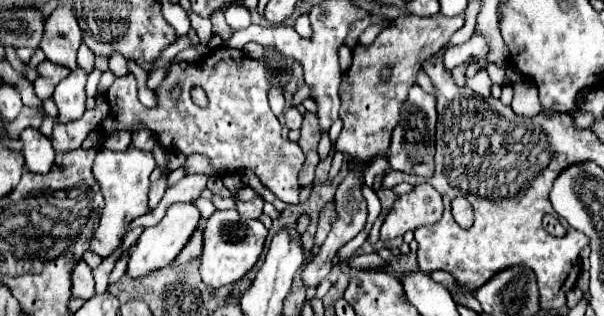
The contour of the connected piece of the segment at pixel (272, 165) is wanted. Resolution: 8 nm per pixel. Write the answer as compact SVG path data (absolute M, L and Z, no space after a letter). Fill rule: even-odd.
M220 47L212 57L204 59L198 67L186 67L180 75L174 75L170 69L168 79L164 79L158 97L156 109L146 109L138 101L136 79L134 75L126 75L116 79L106 93L110 101L110 117L100 123L100 131L110 135L116 129L150 129L158 135L160 143L170 151L180 153L202 153L210 157L210 163L216 171L238 173L242 169L254 169L260 181L284 203L298 205L298 173L304 163L304 153L296 143L282 139L282 127L276 115L268 105L268 89L270 77L276 69L284 69L280 81L288 83L290 77L290 61L280 57L274 49L266 49L266 61L260 63L256 59L246 57L238 49ZM174 83L180 83L182 93L180 99L174 101L170 91ZM202 87L208 95L208 105L198 107L190 99L190 89Z

